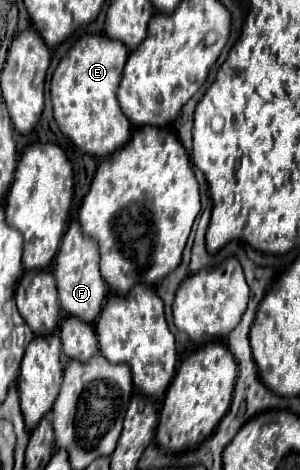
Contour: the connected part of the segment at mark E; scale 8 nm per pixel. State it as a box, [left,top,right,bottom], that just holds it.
[51,36,131,158]

